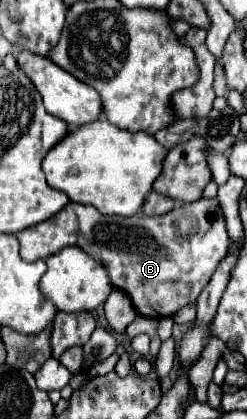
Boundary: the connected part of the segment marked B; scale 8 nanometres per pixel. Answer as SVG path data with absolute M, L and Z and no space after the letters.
M200 199L194 203L186 203L182 207L176 205L170 213L160 215L160 217L146 217L142 213L132 215L132 217L102 215L92 205L68 203L60 213L56 213L48 221L28 227L28 229L20 231L16 237L20 241L20 255L26 261L46 259L52 253L58 253L60 249L64 249L68 245L76 245L76 247L84 249L94 261L104 265L104 269L110 275L112 285L116 289L124 291L132 299L132 303L140 315L156 317L156 319L170 317L184 305L196 303L198 295L202 293L204 285L208 285L220 259L228 253L228 243L230 243L222 209L220 209L218 201L214 201L214 199Z

